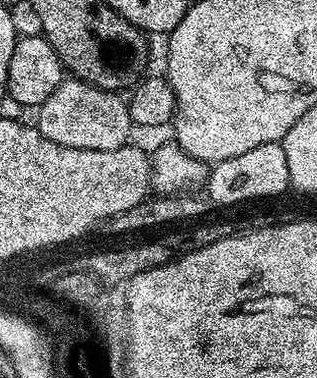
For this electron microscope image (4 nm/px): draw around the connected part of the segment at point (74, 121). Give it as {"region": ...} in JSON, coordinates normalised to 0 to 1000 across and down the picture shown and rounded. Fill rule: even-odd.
{"region":[[[230,201],[211,204],[183,225],[177,243],[164,243],[164,254],[151,254],[151,265],[139,265],[139,275],[117,283],[114,302],[120,302],[120,315],[114,315],[120,347],[151,370],[164,370],[177,381],[202,381],[202,392],[363,397],[413,373],[416,325],[401,262],[382,246],[319,238]]]}

